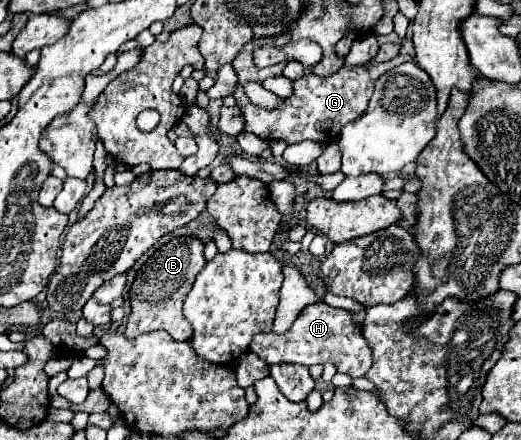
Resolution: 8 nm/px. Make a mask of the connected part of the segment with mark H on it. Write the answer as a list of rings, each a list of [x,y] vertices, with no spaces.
[[[313,303],[299,311],[291,329],[285,333],[261,331],[253,335],[249,351],[263,359],[267,365],[315,365],[333,363],[339,373],[349,373],[351,377],[361,377],[371,367],[371,347],[363,335],[363,323],[355,323],[355,313],[345,309],[335,309],[327,303]]]

